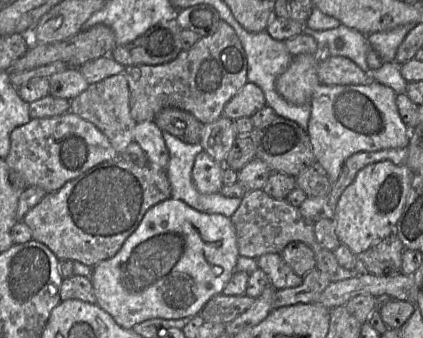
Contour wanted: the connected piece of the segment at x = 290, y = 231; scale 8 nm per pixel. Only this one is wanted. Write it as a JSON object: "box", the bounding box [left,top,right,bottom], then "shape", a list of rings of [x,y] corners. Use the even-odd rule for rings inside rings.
{"box":[230,189,363,282],"shape":[[[263,189],[249,191],[230,219],[236,230],[239,255],[242,257],[257,259],[268,253],[281,254],[289,243],[303,242],[312,249],[316,268],[327,274],[330,282],[350,279],[363,272],[360,267],[348,270],[339,265],[333,251],[325,249],[317,242],[314,222],[305,219],[299,209],[286,199],[274,199]]]}

